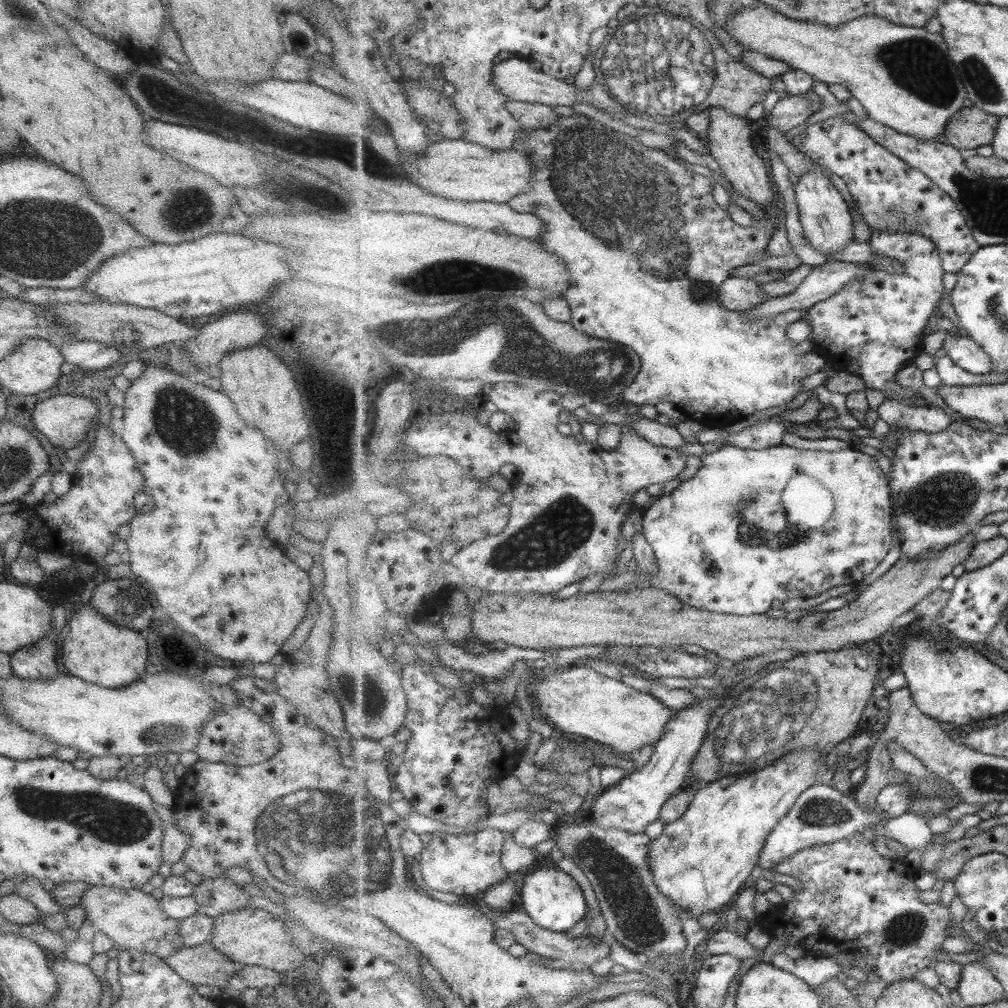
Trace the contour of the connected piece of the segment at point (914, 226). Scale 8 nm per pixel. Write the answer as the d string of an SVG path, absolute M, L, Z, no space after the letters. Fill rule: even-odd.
M841 116L829 117L808 126L792 140L793 146L813 161L837 174L846 184L861 216L872 229L891 232L913 232L930 237L940 250L944 268L949 274L957 275L972 259L982 245L975 240L974 231L955 204L953 197L943 191L930 176L907 164L902 157L895 156L890 149L873 140L858 124L844 120Z

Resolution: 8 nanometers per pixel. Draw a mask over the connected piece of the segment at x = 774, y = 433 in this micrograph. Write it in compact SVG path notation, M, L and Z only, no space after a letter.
M775 418L759 421L737 434L731 434L722 428L706 429L704 433L699 434L699 443L705 444L723 439L724 446L737 446L745 450L763 450L763 448L783 445L783 436L787 434L788 428L788 423Z

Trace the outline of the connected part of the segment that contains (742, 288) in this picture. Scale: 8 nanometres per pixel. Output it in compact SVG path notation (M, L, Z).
M729 277L721 286L722 305L731 311L748 311L769 298L764 296L763 284L753 283L749 278Z

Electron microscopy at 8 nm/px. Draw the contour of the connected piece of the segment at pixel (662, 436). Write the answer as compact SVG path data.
M637 416L638 420L633 421L625 426L635 428L643 438L656 446L663 446L671 449L681 449L688 444L687 439L683 438L683 434L676 427L661 425L655 420L649 420L643 416Z

